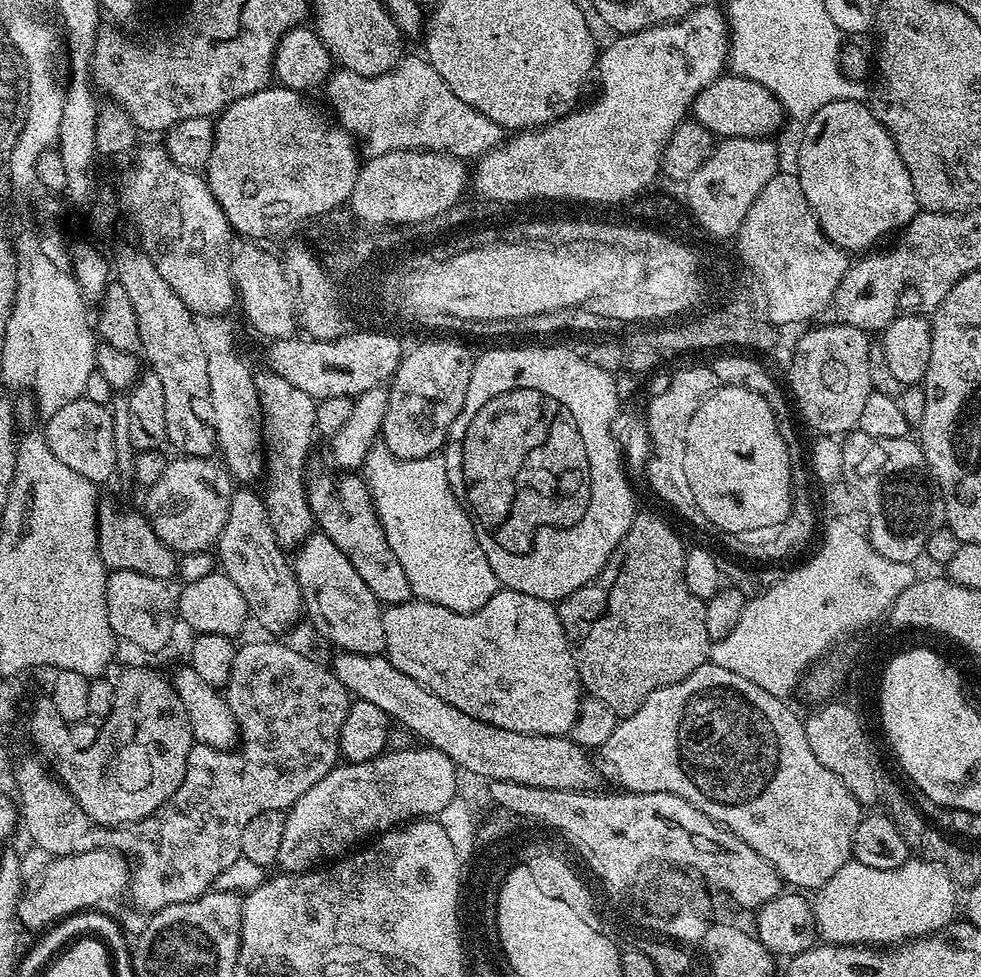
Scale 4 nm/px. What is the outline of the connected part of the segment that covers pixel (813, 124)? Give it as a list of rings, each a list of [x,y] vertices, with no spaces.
[[[859,100],[830,102],[830,106],[822,106],[818,114],[810,117],[803,128],[798,169],[802,194],[806,194],[806,202],[812,208],[816,221],[820,223],[820,229],[829,242],[843,252],[864,254],[875,249],[879,245],[876,243],[887,232],[895,233],[915,218],[918,205],[914,182],[910,182],[906,162],[902,162],[892,135],[880,125],[867,103]]]

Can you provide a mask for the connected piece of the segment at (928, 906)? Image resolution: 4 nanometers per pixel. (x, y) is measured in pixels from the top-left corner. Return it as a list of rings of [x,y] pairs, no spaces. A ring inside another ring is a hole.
[[[909,858],[902,866],[894,870],[874,870],[874,866],[862,866],[862,862],[851,859],[834,874],[814,896],[816,913],[816,931],[821,941],[830,944],[866,944],[869,946],[891,946],[926,936],[930,932],[939,932],[957,919],[957,885],[929,860]]]

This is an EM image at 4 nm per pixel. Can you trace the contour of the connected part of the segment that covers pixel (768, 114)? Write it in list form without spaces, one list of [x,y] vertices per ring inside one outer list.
[[[735,74],[719,76],[706,90],[696,95],[690,109],[691,115],[699,124],[706,126],[706,130],[712,132],[713,137],[727,138],[761,138],[775,137],[775,132],[786,121],[786,113],[783,106],[766,90],[766,86],[758,86],[758,82],[750,82],[748,78],[742,78]]]

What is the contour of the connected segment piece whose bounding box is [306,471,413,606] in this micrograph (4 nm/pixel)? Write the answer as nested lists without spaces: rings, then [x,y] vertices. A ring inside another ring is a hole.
[[[328,472],[322,473],[317,480],[309,479],[306,484],[309,508],[315,520],[315,527],[324,532],[326,538],[330,538],[330,542],[334,542],[334,546],[338,546],[338,550],[346,554],[346,558],[350,558],[350,566],[358,570],[362,582],[370,586],[370,594],[374,594],[374,598],[380,601],[381,605],[401,604],[413,599],[410,578],[406,578],[406,570],[402,570],[402,562],[398,562],[394,550],[390,550],[390,542],[386,542],[386,534],[380,525],[380,516],[376,513],[372,495],[368,492],[368,485],[365,484],[363,475],[340,474],[337,475],[340,477],[335,480],[331,476],[333,473]]]

